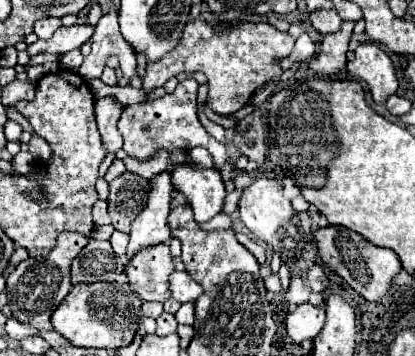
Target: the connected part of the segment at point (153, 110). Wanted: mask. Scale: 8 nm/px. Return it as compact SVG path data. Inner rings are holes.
M184 78L178 82L178 86L172 94L166 94L158 100L148 100L142 104L126 106L126 110L122 112L122 116L118 120L118 130L126 132L126 136L122 136L124 138L124 150L134 158L146 160L158 148L192 150L194 146L202 146L212 154L214 168L220 172L222 166L228 162L226 148L224 148L224 144L214 140L204 130L204 126L200 124L198 114L196 114L196 110L198 110L196 108L196 90L198 90L198 82L194 78Z

